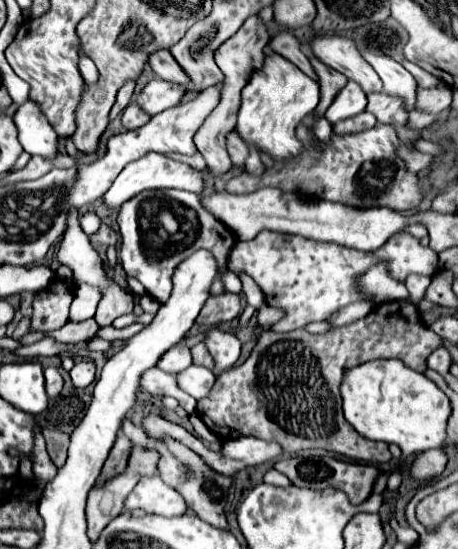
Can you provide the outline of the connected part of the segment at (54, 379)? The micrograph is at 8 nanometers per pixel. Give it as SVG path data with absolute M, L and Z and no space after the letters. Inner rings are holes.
M47 367L45 369L45 391L47 395L53 399L61 393L63 389L63 377L59 375L59 371L55 367Z

